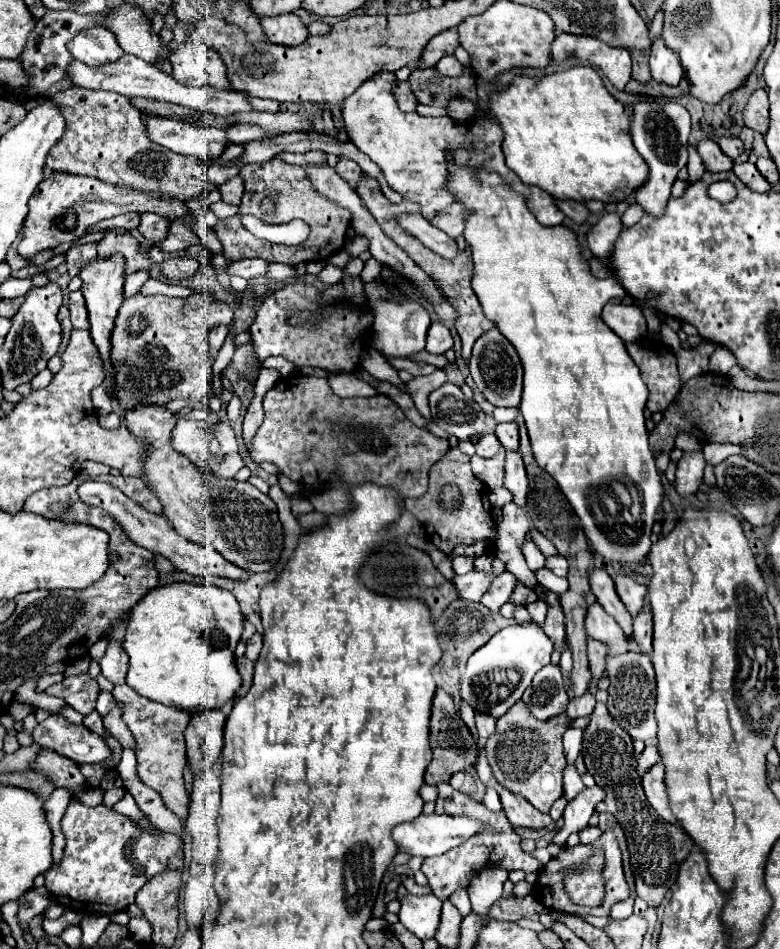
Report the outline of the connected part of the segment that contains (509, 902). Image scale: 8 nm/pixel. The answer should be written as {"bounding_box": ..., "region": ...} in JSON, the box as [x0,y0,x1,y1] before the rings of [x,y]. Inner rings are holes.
{"bounding_box":[488,895,544,921],"region":[[[526,895],[524,899],[516,899],[516,897],[510,897],[510,899],[498,899],[488,915],[496,921],[518,921],[522,917],[530,917],[534,913],[542,913],[544,907],[532,897],[532,895]]]}

